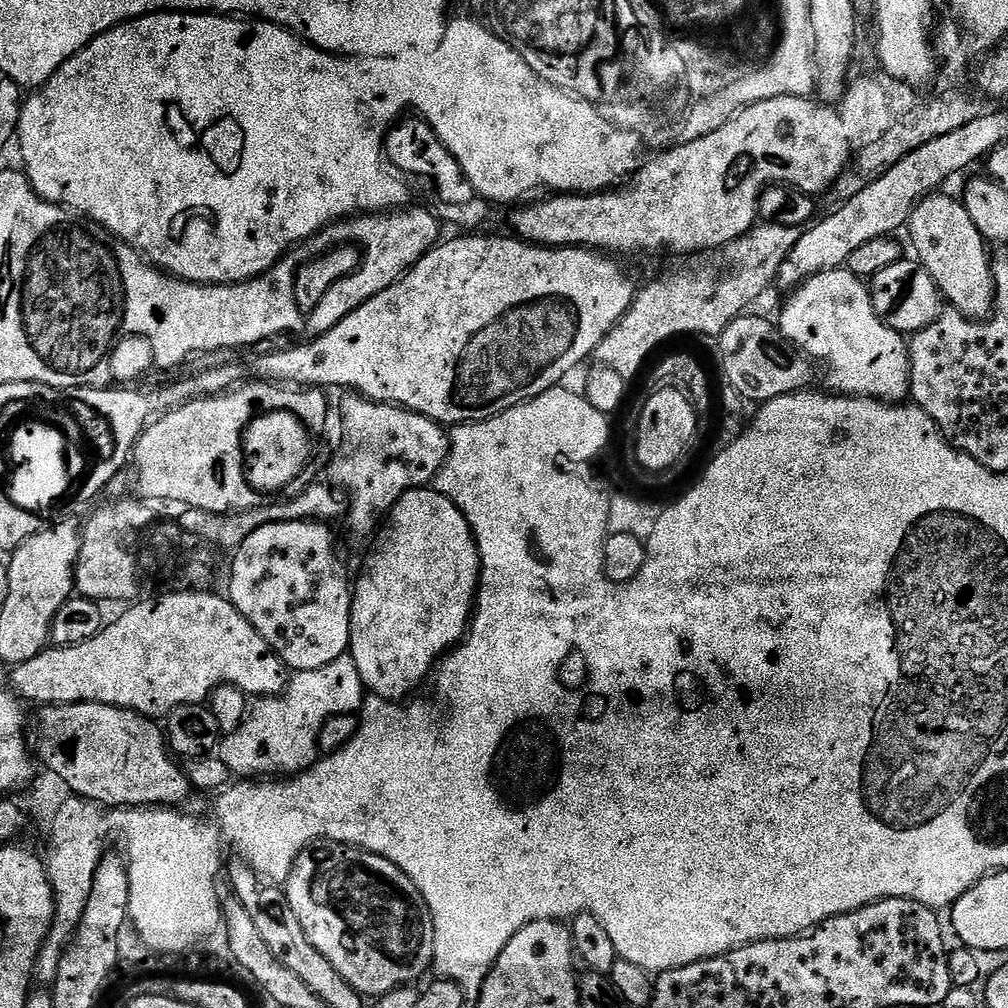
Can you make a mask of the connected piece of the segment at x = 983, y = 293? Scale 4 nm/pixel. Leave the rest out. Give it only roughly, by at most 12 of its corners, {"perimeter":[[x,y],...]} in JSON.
{"perimeter":[[957,197],[907,222],[915,259],[967,320],[996,306],[989,245]]}

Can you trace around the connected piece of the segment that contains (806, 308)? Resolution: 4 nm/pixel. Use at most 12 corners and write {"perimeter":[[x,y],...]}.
{"perimeter":[[847,267],[804,281],[778,327],[842,396],[904,402],[909,341]]}

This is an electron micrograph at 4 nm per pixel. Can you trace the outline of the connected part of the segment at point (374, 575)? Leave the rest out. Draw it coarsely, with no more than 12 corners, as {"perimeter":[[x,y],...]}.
{"perimeter":[[432,486],[354,580],[350,654],[400,702],[461,643],[480,547]]}

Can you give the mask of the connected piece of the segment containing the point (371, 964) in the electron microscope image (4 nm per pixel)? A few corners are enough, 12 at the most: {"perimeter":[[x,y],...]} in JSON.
{"perimeter":[[348,844],[282,887],[310,946],[361,997],[432,968],[432,916],[402,869]]}

